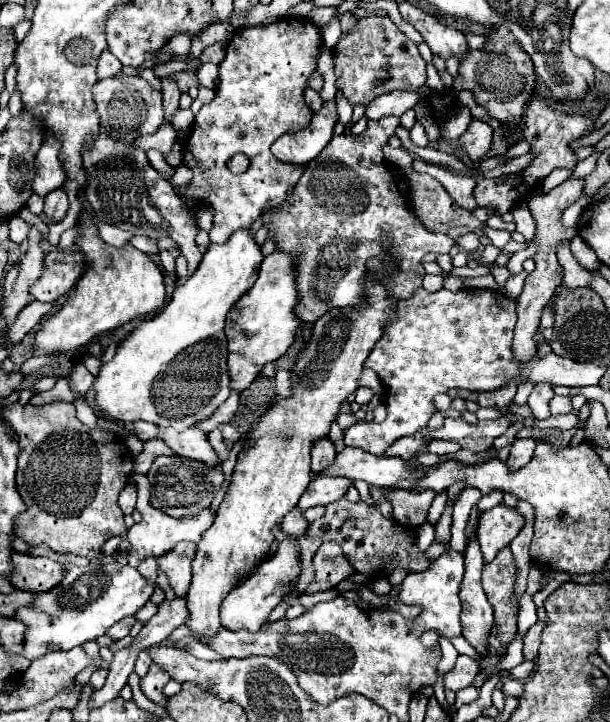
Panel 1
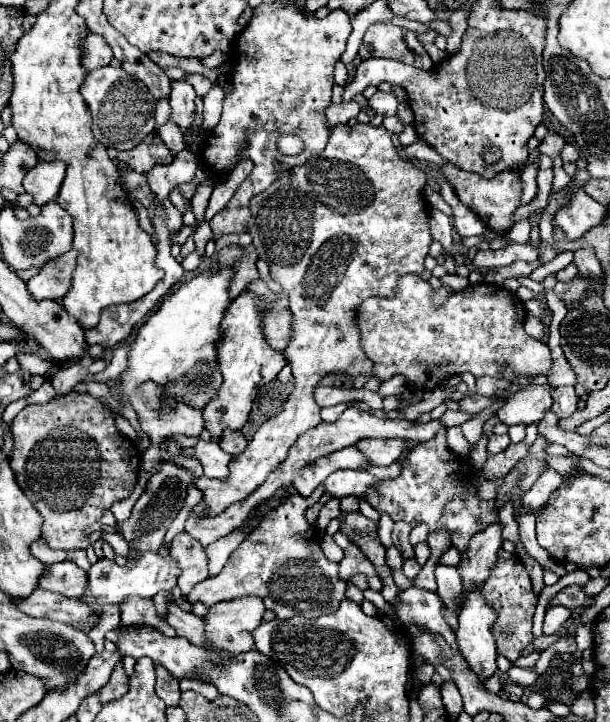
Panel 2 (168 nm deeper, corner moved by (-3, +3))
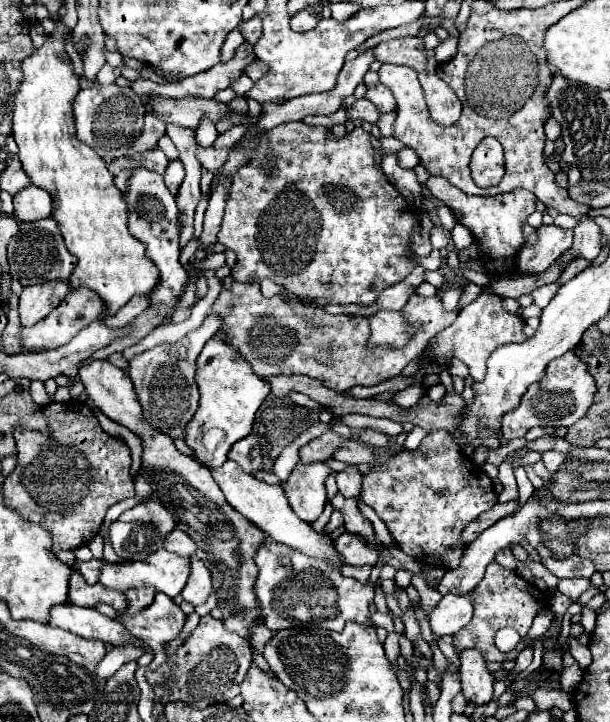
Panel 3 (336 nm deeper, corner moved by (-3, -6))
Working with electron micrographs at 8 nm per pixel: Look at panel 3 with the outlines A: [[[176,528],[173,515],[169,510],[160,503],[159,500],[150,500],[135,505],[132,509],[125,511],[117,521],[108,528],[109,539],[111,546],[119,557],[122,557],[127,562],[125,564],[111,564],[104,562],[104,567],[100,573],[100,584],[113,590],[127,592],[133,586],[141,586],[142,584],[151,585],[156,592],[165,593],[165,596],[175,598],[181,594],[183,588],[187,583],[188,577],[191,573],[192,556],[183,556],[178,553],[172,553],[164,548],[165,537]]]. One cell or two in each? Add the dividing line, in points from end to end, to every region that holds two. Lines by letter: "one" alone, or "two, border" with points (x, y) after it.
A: two, border (163, 548), (158, 548), (141, 560), (127, 561)

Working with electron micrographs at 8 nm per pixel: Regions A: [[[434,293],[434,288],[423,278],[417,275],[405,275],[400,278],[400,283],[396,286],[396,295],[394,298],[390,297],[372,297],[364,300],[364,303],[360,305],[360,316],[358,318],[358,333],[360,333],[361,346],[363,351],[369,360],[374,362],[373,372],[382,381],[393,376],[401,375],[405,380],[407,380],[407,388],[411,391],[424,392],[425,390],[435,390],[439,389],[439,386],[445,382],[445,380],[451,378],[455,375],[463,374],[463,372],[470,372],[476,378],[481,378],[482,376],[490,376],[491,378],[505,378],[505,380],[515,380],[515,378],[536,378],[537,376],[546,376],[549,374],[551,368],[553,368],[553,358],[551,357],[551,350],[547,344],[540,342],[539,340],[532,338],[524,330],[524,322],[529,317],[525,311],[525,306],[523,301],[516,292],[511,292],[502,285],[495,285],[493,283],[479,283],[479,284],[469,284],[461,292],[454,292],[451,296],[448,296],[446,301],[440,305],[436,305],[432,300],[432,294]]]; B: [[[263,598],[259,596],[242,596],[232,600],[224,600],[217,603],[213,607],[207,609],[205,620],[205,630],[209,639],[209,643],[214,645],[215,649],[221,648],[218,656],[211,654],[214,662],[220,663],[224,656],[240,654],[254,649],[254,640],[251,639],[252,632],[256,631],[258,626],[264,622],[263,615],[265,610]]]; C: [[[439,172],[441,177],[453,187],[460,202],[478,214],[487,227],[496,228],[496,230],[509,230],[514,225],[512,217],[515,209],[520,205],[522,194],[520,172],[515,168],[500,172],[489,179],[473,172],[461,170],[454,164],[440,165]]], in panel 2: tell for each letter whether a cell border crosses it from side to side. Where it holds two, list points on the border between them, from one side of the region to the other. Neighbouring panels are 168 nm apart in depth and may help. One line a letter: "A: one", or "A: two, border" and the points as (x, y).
A: one
B: one
C: one

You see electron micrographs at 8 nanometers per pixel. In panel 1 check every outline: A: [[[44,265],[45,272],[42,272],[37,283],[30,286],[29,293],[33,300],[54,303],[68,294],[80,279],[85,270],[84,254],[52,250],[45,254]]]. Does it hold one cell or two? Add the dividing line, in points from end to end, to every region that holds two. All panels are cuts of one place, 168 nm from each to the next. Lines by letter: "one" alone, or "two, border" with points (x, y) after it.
A: one

